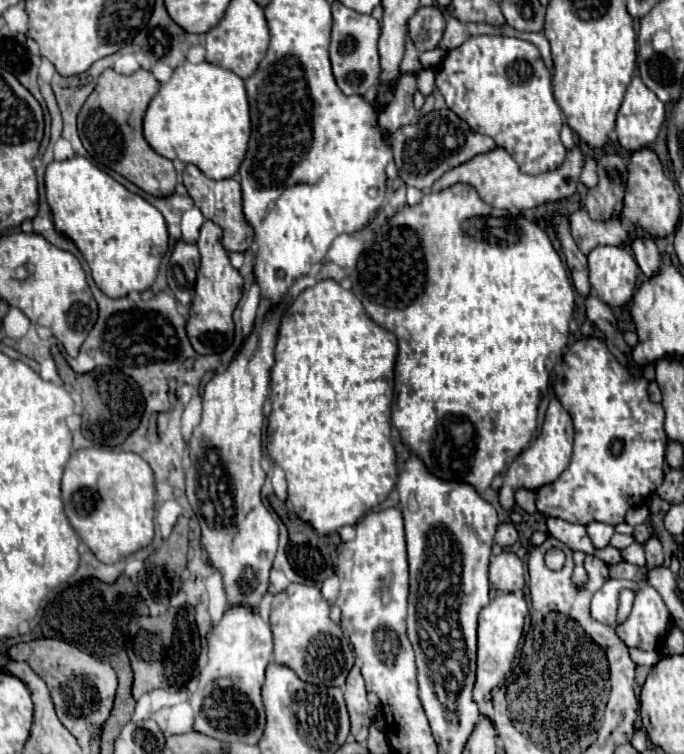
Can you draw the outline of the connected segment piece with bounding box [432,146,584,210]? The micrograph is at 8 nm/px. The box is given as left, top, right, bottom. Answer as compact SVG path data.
M576 146L572 152L566 154L566 160L558 170L544 172L544 174L538 174L538 176L530 176L530 174L520 172L518 164L512 160L512 156L504 148L496 148L492 152L474 156L472 160L448 170L440 180L436 180L436 184L432 184L432 192L440 192L440 190L444 190L452 184L464 182L464 184L474 186L478 196L494 208L526 210L526 208L534 208L534 206L544 204L544 202L552 202L552 200L572 196L576 192L582 166L584 166L584 156L582 156L580 148Z

